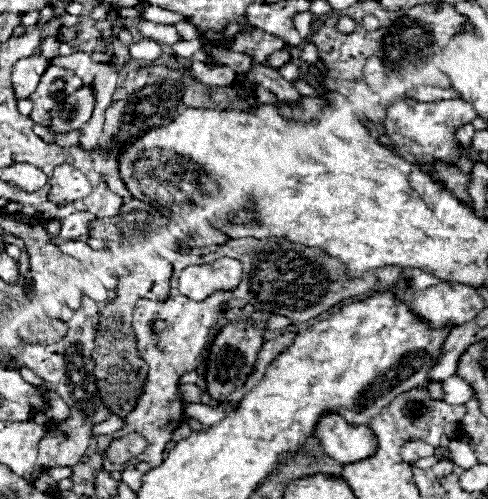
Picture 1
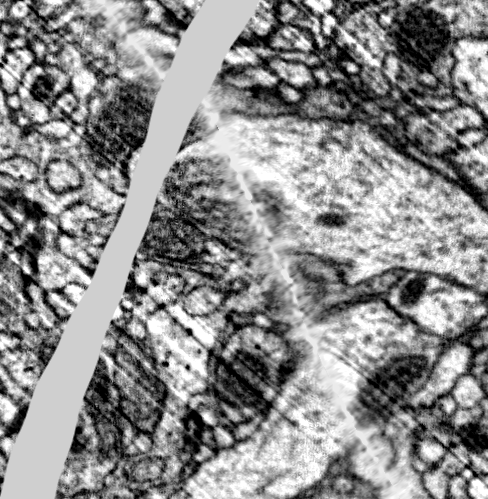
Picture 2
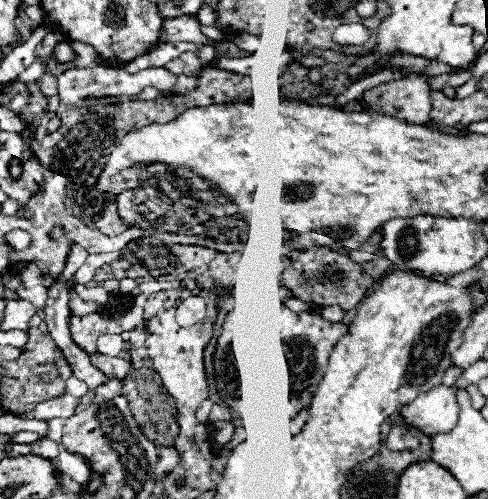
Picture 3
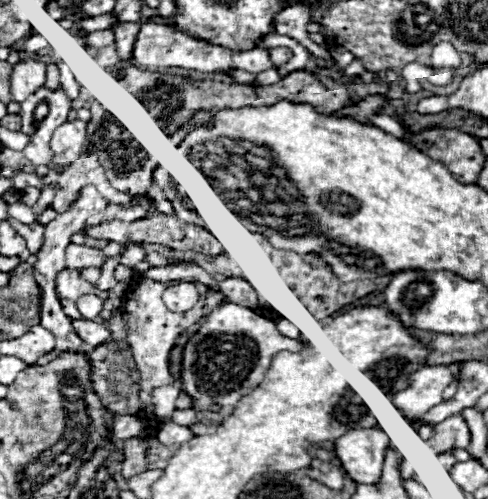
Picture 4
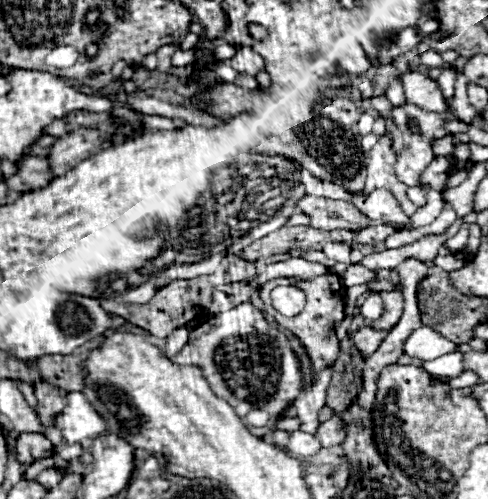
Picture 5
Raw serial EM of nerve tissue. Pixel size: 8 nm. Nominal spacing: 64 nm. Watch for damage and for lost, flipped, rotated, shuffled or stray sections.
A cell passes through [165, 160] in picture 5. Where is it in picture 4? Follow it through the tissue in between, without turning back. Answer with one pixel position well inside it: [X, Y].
[365, 187]

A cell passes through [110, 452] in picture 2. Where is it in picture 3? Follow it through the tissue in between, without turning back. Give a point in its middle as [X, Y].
[123, 467]

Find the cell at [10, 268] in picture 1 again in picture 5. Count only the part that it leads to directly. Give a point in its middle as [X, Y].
[457, 243]

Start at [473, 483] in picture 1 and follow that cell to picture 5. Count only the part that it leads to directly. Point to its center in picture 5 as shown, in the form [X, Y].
[22, 495]

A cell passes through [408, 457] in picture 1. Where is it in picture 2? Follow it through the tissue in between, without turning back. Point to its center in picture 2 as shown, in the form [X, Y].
[430, 452]

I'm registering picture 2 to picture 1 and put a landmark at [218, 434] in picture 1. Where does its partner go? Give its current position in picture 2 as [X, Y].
[241, 456]

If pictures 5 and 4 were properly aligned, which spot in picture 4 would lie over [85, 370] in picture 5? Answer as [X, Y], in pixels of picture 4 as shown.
[401, 350]

